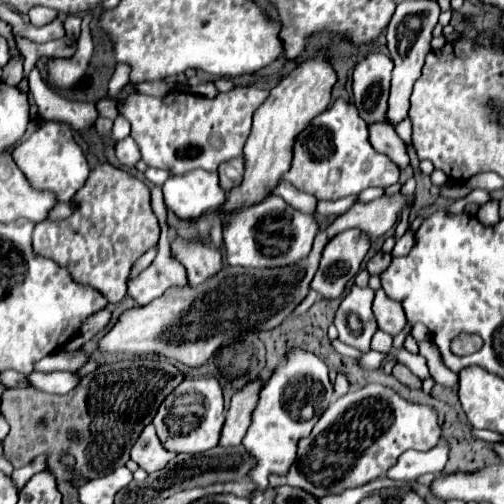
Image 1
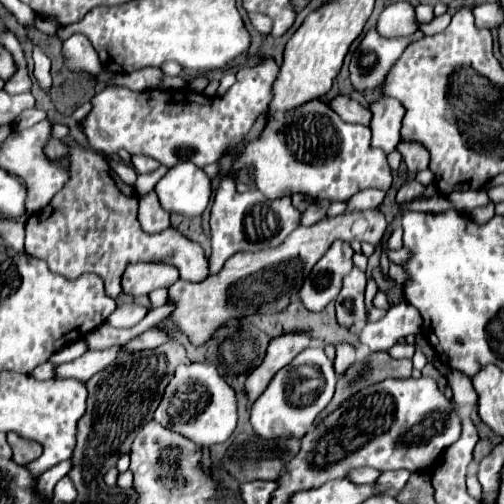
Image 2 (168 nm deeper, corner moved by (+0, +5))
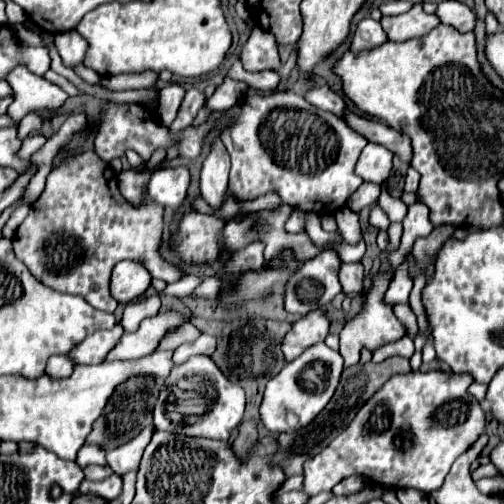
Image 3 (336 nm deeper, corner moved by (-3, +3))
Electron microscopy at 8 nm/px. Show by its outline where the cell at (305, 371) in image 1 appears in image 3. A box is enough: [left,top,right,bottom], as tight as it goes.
[260,341,344,433]

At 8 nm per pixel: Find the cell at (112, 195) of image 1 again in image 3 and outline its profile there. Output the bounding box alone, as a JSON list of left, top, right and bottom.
[12,151,184,313]

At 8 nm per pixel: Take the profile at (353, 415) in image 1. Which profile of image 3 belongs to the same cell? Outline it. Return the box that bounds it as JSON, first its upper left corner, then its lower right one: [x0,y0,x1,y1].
[304,371,486,495]

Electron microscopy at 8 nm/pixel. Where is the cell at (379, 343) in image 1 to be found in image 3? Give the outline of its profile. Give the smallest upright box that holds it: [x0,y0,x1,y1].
[386,263,412,305]

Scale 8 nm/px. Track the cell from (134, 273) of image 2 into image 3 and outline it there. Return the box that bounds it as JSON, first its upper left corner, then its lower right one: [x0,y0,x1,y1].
[110,261,150,303]

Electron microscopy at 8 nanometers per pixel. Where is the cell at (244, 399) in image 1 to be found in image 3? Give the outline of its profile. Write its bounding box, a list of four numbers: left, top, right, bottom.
[282,307,330,361]

